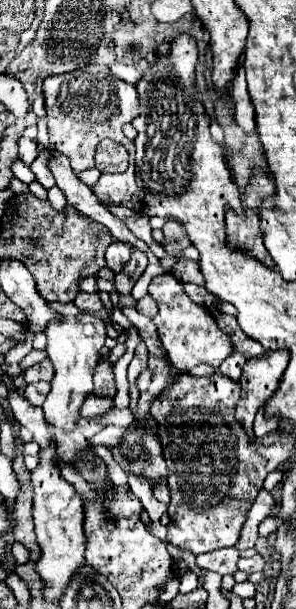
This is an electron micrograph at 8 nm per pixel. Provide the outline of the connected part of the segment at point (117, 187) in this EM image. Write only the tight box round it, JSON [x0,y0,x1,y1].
[91,144,143,212]

